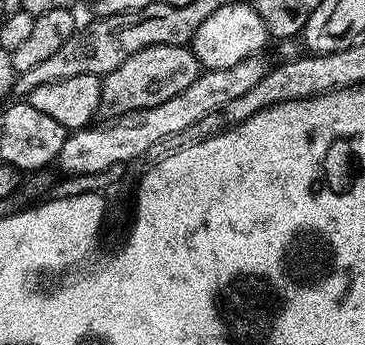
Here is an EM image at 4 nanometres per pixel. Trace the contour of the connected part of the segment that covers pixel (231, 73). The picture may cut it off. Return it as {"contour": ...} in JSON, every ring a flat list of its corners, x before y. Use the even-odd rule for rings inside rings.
{"contour":[[253,55,242,59,242,63,234,63,234,67,229,69,201,72,194,83,186,87,186,91,178,91,174,99,166,99,166,103,158,103,158,107,139,109,124,117,117,117,111,123,104,124,108,126,97,124,95,127,69,132,62,143,59,165,68,169,66,171,69,174,79,174,105,172,115,164,127,166,130,161,139,162,158,140,169,138,170,135,193,126,198,119,226,107,226,103,233,101,237,95,250,91,250,87,254,87,254,83,258,83,258,79,262,79,270,68,269,62,264,62,262,58,263,56]]}

